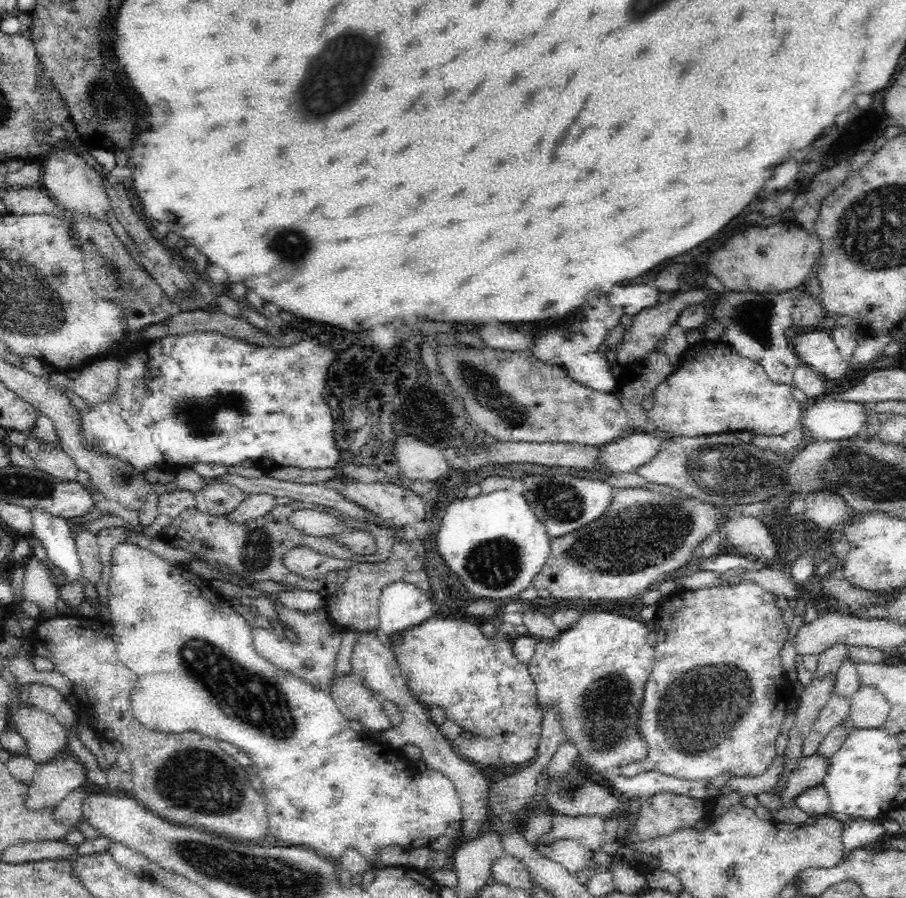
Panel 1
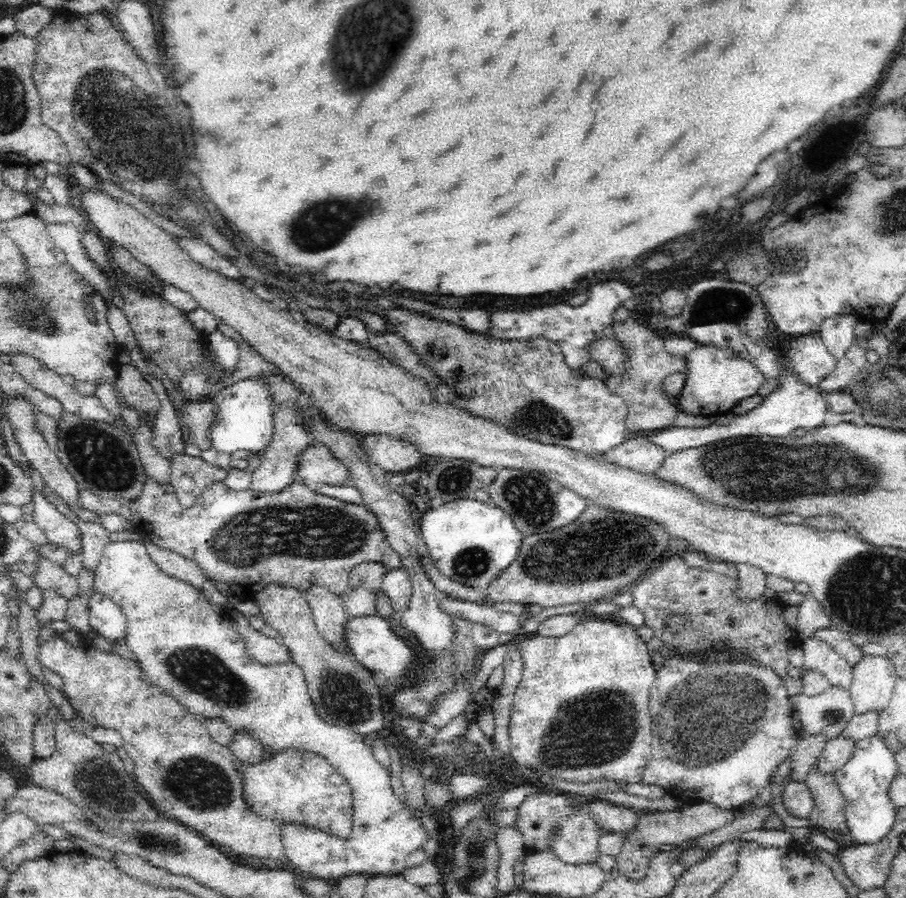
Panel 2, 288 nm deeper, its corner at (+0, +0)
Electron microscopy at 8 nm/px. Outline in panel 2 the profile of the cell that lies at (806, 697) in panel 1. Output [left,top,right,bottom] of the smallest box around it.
[678,802,772,850]

